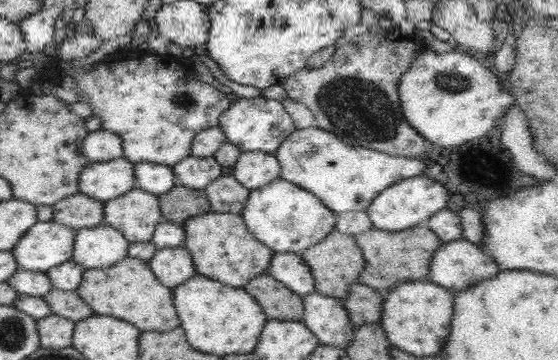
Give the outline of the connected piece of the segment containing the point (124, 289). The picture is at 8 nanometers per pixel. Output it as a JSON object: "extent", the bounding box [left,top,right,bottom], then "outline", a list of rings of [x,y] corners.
{"extent":[76,258,179,332],"outline":[[[127,258],[109,268],[85,269],[76,293],[92,308],[95,315],[119,316],[139,330],[167,332],[179,326],[179,318],[173,306],[172,287],[161,284],[148,261]]]}

